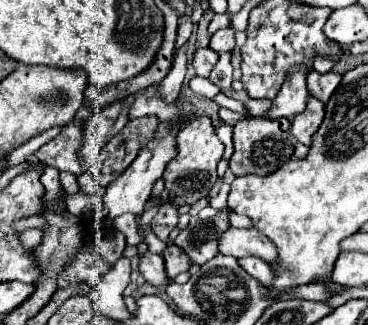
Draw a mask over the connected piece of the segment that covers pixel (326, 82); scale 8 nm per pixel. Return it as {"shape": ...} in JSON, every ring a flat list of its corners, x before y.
{"shape":[[310,72,308,74,308,90,312,96,316,96,318,100,326,102,332,92,338,88,340,84,340,78,342,74,336,74,336,72,328,72,328,74,318,74,318,72]]}

